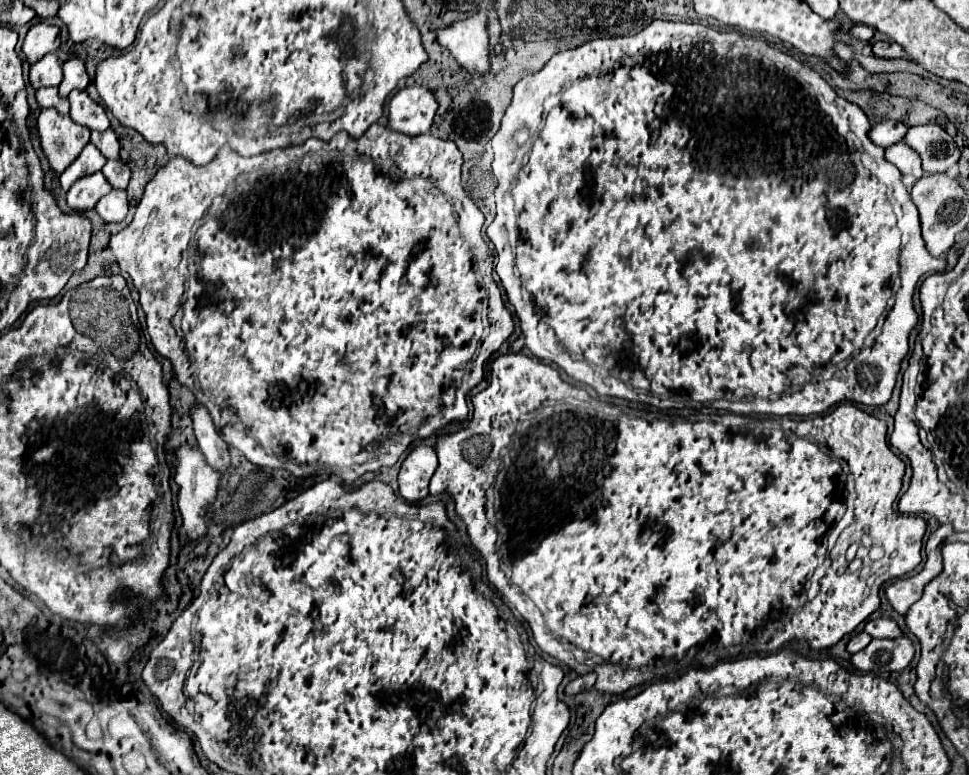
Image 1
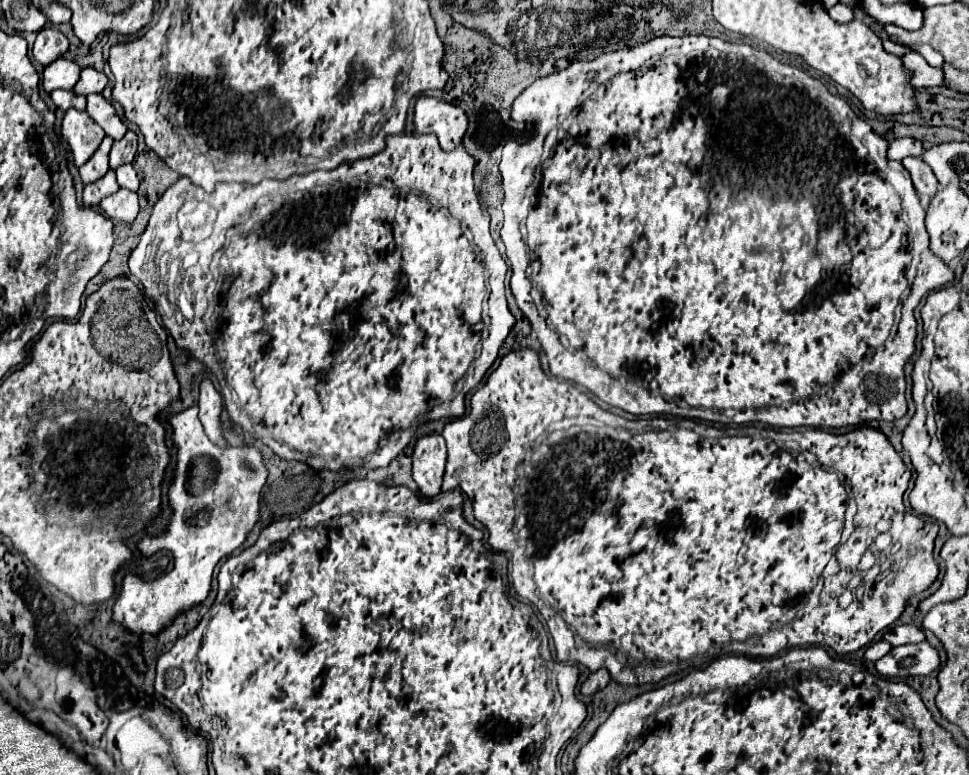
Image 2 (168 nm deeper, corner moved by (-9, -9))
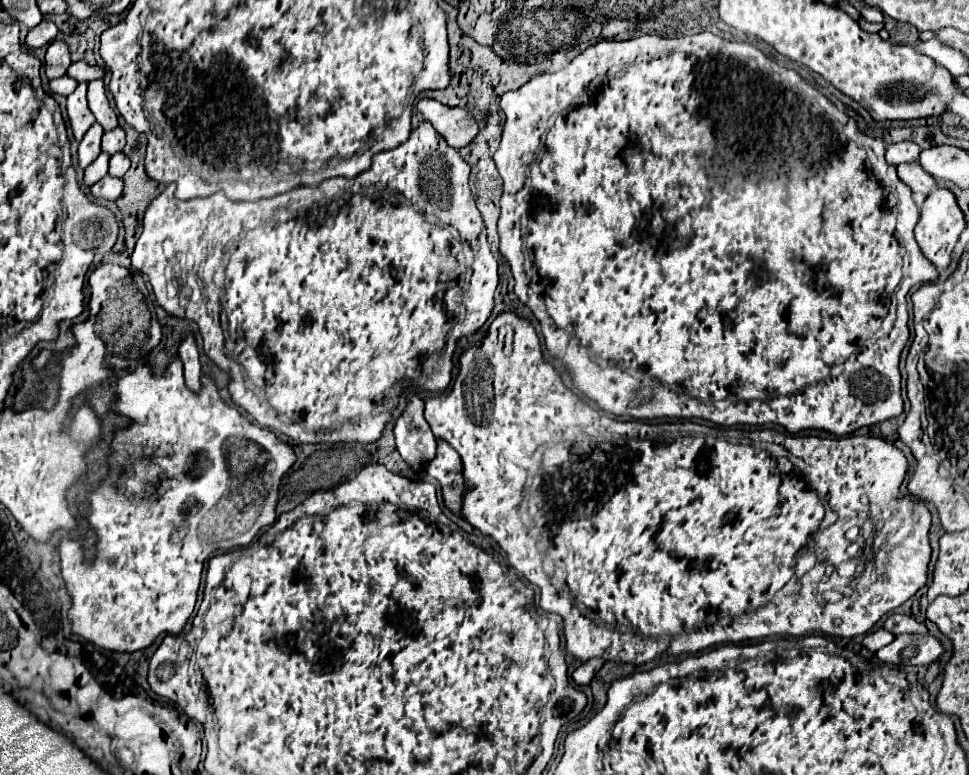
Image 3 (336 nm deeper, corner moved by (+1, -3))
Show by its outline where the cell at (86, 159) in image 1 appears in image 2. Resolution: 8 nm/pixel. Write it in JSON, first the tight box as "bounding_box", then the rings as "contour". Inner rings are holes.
{"bounding_box":[80,138,112,184],"contour":[[[104,138],[102,144],[98,146],[98,150],[92,154],[92,158],[80,166],[80,176],[82,176],[82,182],[84,184],[90,184],[90,182],[96,182],[98,178],[102,178],[106,172],[108,172],[108,152],[112,148],[112,138]]]}

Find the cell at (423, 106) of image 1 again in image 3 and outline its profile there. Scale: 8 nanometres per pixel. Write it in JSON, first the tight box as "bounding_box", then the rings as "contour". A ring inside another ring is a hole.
{"bounding_box":[416,98,478,150],"contour":[[[422,98],[418,100],[416,110],[434,126],[434,130],[448,142],[448,146],[456,150],[466,146],[478,134],[476,120],[464,108],[450,108],[438,100]]]}

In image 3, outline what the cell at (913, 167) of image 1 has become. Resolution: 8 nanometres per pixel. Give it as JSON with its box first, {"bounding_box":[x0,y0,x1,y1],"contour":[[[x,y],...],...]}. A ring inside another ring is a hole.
{"bounding_box":[898,162,934,206],"contour":[[[908,162],[908,164],[898,164],[898,178],[910,186],[914,202],[920,206],[924,198],[930,194],[934,188],[934,178],[920,166],[920,162]]]}

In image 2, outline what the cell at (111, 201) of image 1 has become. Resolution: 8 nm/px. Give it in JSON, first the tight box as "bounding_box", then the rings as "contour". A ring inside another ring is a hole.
{"bounding_box":[100,188,138,222],"contour":[[[120,188],[116,194],[100,202],[102,212],[118,222],[132,222],[138,214],[138,194]]]}

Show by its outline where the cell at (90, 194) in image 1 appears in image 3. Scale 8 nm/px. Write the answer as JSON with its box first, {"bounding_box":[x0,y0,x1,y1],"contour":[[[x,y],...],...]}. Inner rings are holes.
{"bounding_box":[84,152,110,186],"contour":[[[104,152],[84,170],[84,184],[86,186],[94,186],[96,182],[100,182],[106,174],[108,174],[108,160],[110,156],[106,156]]]}

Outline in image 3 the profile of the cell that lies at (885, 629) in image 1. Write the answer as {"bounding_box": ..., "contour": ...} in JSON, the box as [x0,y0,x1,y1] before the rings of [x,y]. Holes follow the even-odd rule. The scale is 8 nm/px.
{"bounding_box":[884,614,926,636],"contour":[[[892,614],[886,618],[884,622],[884,628],[888,632],[894,632],[894,636],[898,634],[906,634],[906,632],[912,632],[912,634],[926,634],[926,626],[918,620],[914,620],[912,616],[906,616],[906,614]]]}

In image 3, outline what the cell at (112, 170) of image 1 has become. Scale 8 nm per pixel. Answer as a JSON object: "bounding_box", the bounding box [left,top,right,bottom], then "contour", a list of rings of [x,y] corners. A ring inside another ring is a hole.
{"bounding_box":[108,152,130,178],"contour":[[[118,152],[110,158],[110,172],[108,174],[114,178],[122,178],[128,172],[128,168],[130,168],[130,160],[126,158],[126,154]]]}

